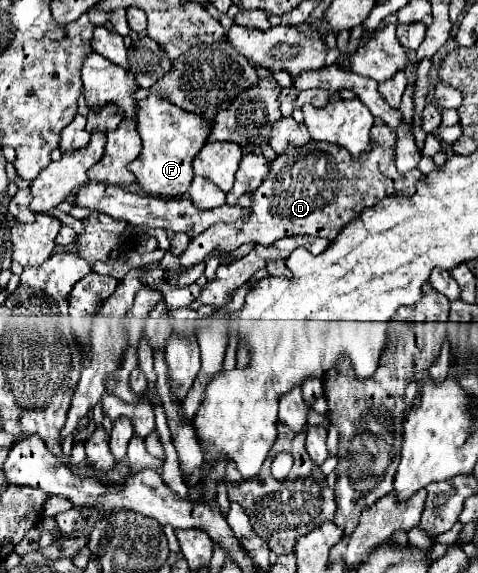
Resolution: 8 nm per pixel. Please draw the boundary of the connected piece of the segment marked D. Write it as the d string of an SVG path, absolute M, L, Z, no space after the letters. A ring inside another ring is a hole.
M380 124L372 128L372 148L362 152L358 158L350 156L342 146L314 140L298 150L278 154L262 184L248 192L252 198L250 216L230 224L218 222L210 230L192 238L190 246L180 256L178 272L204 262L214 250L232 252L244 242L270 244L278 238L296 234L334 240L334 236L364 208L374 206L386 196L406 194L406 186L414 188L414 182L406 182L406 178L396 170L395 147L396 133ZM378 178L382 178L382 182L378 182Z

